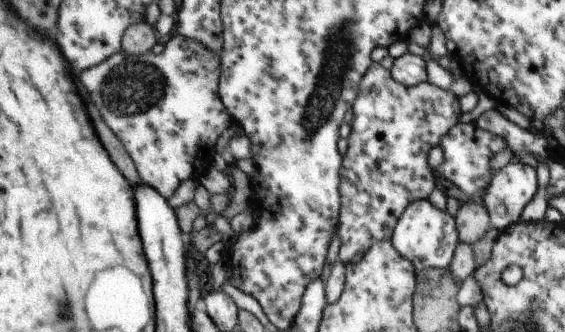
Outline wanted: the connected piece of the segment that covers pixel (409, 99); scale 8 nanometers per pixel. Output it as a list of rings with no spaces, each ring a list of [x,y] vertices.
[[[371,63],[369,71],[361,81],[359,97],[355,99],[351,133],[347,137],[347,151],[343,155],[343,169],[363,177],[345,177],[345,173],[339,175],[339,191],[343,191],[343,211],[339,211],[339,219],[343,219],[343,227],[339,227],[337,231],[337,257],[341,265],[349,265],[353,255],[357,253],[365,255],[375,243],[391,241],[395,225],[399,223],[399,217],[403,215],[405,207],[413,201],[427,201],[427,195],[433,193],[433,175],[425,155],[431,147],[441,143],[441,135],[447,135],[447,131],[457,125],[457,115],[461,115],[461,111],[457,99],[449,91],[435,87],[427,81],[415,87],[405,87],[393,79],[391,71],[383,69],[379,63]]]

